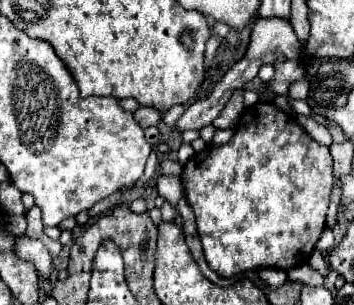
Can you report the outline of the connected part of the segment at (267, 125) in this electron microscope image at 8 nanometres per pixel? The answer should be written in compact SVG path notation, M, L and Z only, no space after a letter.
M258 102L246 108L228 144L194 154L182 170L182 184L188 204L196 214L198 234L208 266L218 276L234 276L256 268L290 270L308 262L324 230L328 196L332 188L332 156L296 120L272 102Z

